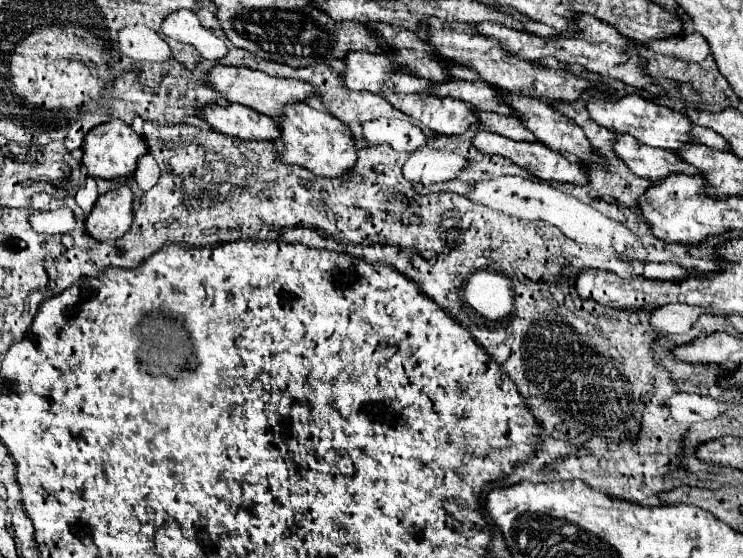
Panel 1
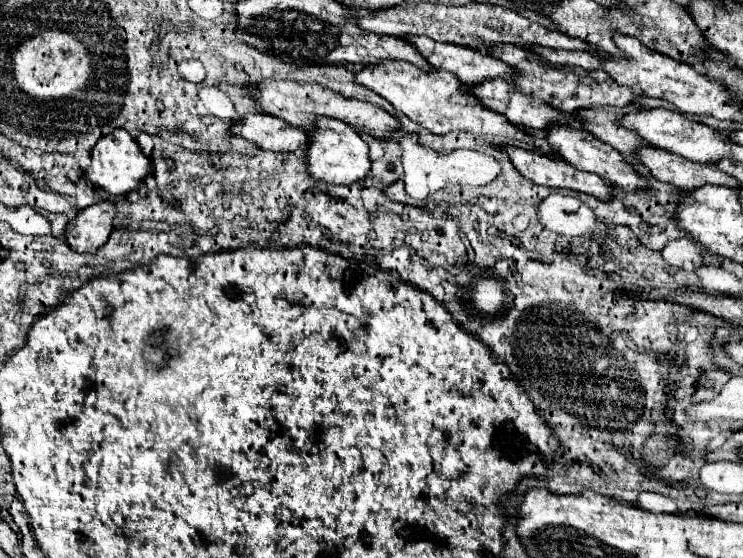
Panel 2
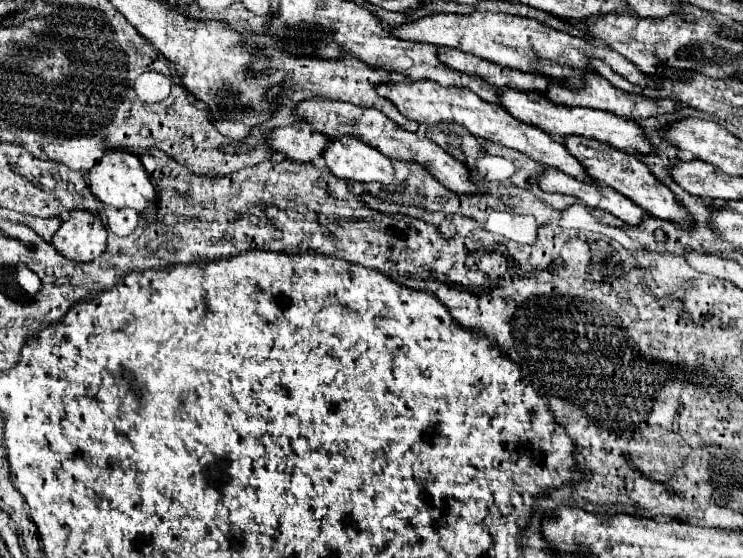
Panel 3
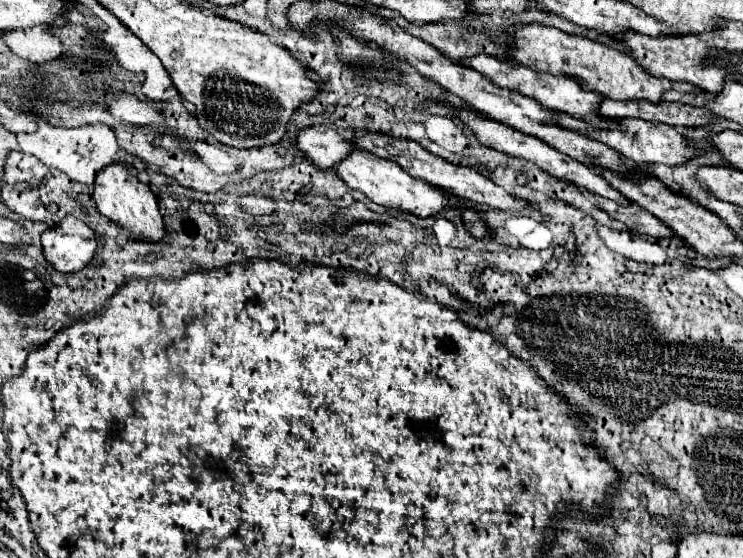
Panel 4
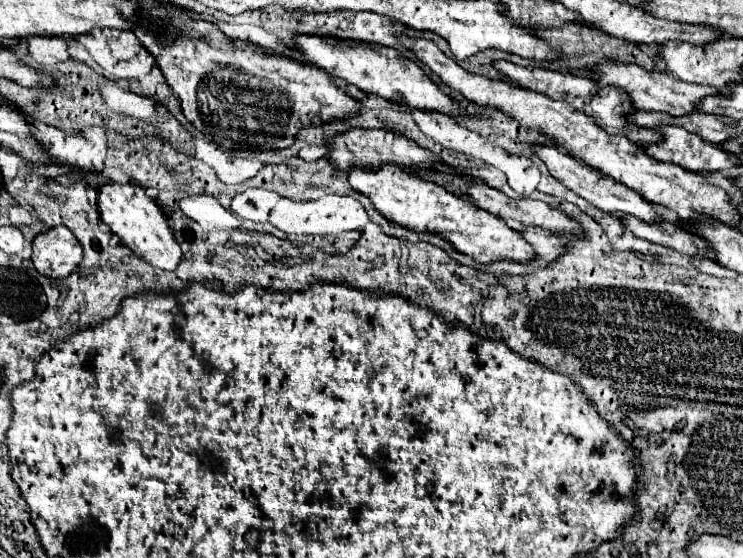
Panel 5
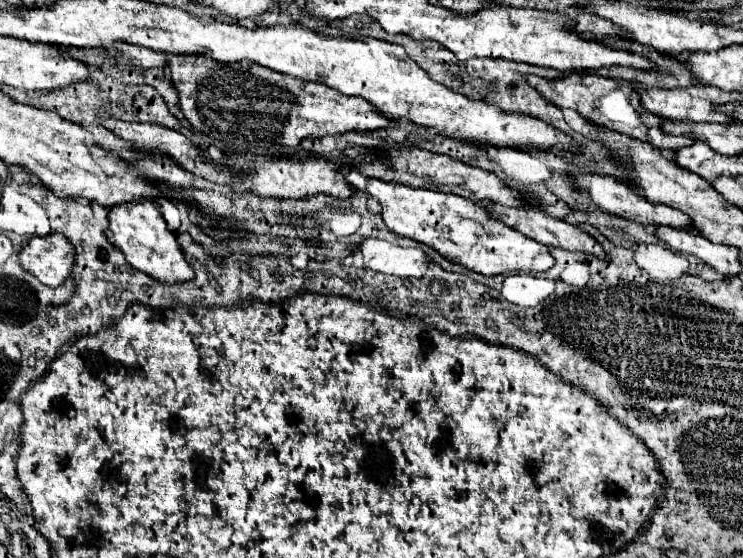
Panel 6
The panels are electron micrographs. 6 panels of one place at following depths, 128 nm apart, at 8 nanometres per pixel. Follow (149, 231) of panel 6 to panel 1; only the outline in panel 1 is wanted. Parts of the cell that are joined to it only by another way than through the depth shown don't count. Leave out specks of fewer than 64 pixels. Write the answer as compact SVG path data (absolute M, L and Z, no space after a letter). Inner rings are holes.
M112 118L106 124L98 124L84 136L84 156L82 164L88 168L88 174L94 178L104 178L104 180L114 180L118 176L130 176L136 170L136 160L146 154L148 146L144 144L144 138L138 136L128 124L122 120Z

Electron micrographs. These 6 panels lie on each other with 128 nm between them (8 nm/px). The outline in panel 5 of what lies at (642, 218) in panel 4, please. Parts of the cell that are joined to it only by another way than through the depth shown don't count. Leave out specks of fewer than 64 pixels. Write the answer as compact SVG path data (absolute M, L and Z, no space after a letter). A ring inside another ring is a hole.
M624 216L622 224L632 234L636 234L640 238L646 238L650 242L656 242L656 244L668 246L676 252L682 252L682 254L688 254L688 256L712 258L712 252L710 252L708 244L700 236L696 236L696 234L676 226L676 224L670 224L670 222L664 222L664 220L644 222L644 220L636 220L634 216Z

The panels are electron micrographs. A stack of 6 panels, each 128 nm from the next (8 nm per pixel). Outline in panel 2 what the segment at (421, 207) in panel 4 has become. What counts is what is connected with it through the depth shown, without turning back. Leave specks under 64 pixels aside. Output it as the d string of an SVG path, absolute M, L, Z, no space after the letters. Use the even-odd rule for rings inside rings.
M318 116L318 122L312 130L308 130L308 146L306 146L306 172L328 184L352 184L362 180L370 170L368 144L354 132L346 122Z

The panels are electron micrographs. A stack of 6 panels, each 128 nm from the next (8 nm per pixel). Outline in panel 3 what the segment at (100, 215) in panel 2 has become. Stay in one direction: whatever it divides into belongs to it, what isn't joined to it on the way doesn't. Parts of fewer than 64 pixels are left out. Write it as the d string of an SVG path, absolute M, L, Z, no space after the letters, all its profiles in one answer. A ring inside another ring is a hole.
M72 210L68 220L62 222L60 230L54 234L52 244L66 258L86 262L94 260L106 250L108 232L100 218L86 210Z

